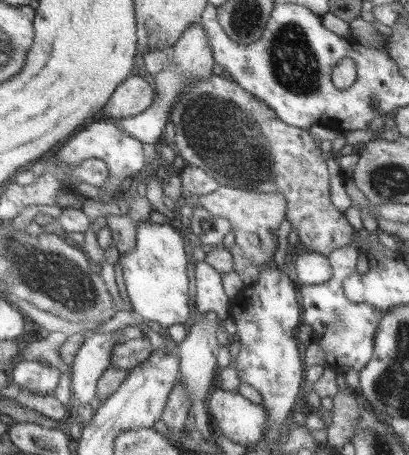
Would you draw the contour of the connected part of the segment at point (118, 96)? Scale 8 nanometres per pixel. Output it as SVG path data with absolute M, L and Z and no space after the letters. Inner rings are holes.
M139 74L131 75L121 86L117 87L109 99L103 116L122 119L150 109L153 105L154 89L150 83L146 83Z

